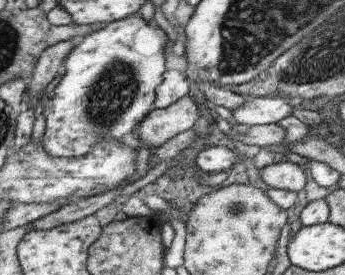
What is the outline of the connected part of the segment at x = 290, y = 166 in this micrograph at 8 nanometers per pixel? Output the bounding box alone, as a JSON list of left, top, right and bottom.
[259,162,306,191]

